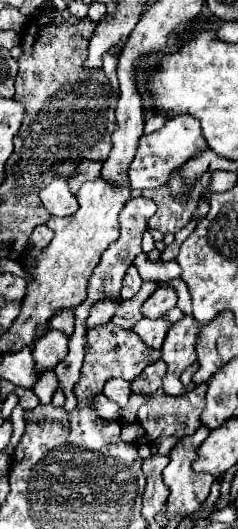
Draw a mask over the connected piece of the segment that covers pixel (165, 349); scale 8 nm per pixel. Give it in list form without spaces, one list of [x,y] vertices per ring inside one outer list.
[[[184,314],[176,324],[170,326],[162,346],[162,358],[168,364],[168,374],[164,376],[166,394],[184,394],[180,374],[196,362],[198,332],[200,324],[188,314]]]

